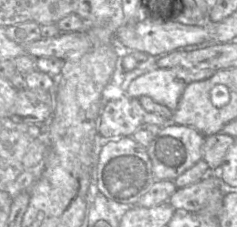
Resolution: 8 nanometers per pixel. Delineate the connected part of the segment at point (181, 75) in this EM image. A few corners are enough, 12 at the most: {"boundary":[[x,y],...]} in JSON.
{"boundary":[[157,68],[134,79],[126,94],[148,96],[175,111],[188,84],[209,69]]}

